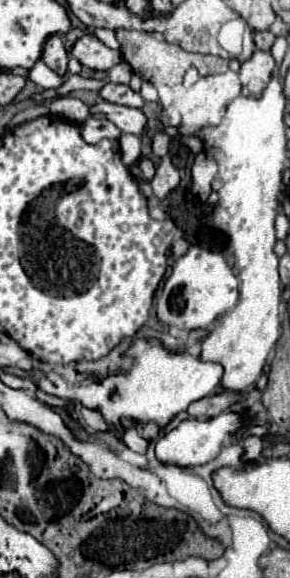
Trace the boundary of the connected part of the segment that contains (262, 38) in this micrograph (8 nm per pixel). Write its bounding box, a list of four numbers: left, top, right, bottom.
[254,31,274,51]

